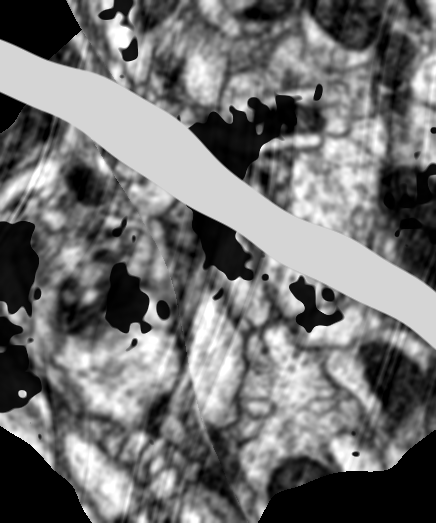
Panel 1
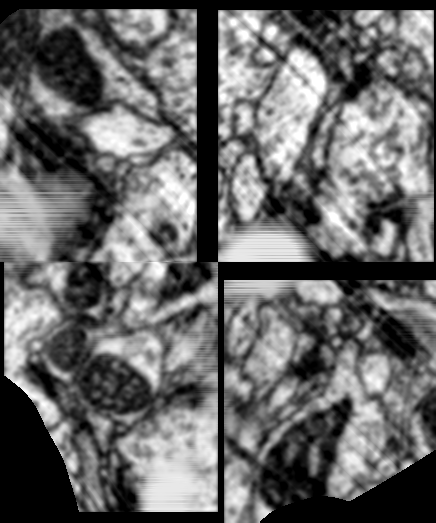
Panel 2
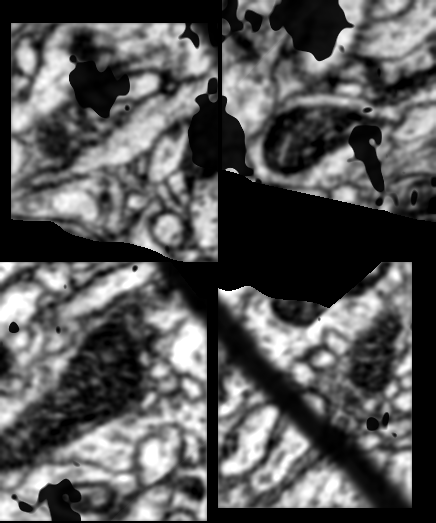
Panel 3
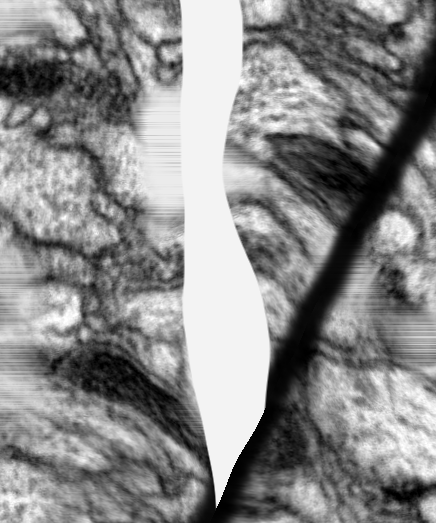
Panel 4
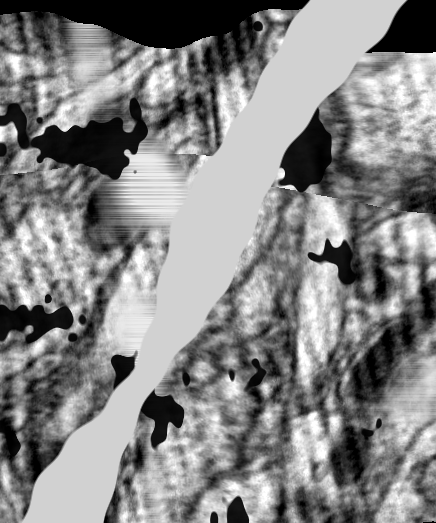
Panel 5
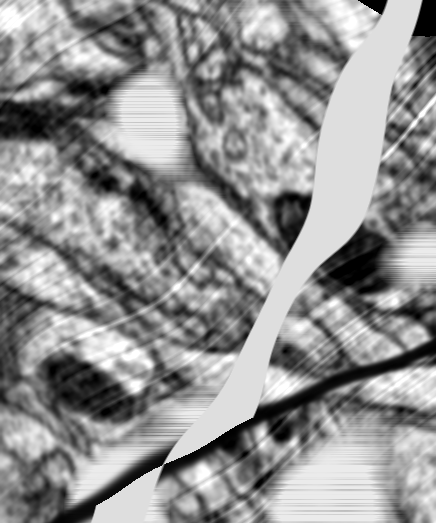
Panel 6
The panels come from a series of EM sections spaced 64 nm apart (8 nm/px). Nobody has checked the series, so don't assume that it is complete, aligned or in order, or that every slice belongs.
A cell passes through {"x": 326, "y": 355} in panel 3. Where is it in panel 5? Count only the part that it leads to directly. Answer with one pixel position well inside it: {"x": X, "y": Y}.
{"x": 129, "y": 469}

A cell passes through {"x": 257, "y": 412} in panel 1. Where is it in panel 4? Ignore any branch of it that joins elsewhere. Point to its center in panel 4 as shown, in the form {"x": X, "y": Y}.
{"x": 63, "y": 136}

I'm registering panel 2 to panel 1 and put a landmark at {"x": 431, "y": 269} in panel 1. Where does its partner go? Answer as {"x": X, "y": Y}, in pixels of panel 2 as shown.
{"x": 53, "y": 135}

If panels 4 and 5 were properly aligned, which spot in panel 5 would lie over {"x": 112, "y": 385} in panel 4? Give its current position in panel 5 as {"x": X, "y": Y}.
{"x": 376, "y": 381}

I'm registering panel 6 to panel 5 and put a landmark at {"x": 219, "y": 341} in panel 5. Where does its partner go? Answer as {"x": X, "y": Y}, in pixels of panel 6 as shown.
{"x": 227, "y": 282}

